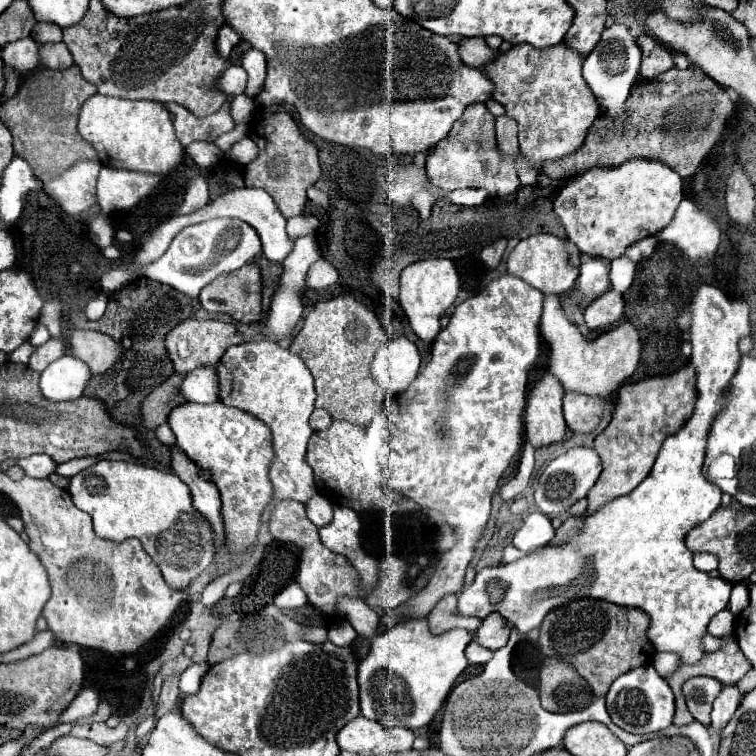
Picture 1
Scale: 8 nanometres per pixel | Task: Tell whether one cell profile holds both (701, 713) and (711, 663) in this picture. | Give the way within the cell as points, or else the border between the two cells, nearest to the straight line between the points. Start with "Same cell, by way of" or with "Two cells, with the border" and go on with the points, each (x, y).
Two cells, with the border (695, 719), (689, 713), (683, 693), (683, 685), (688, 680), (700, 676), (717, 678), (723, 685)

